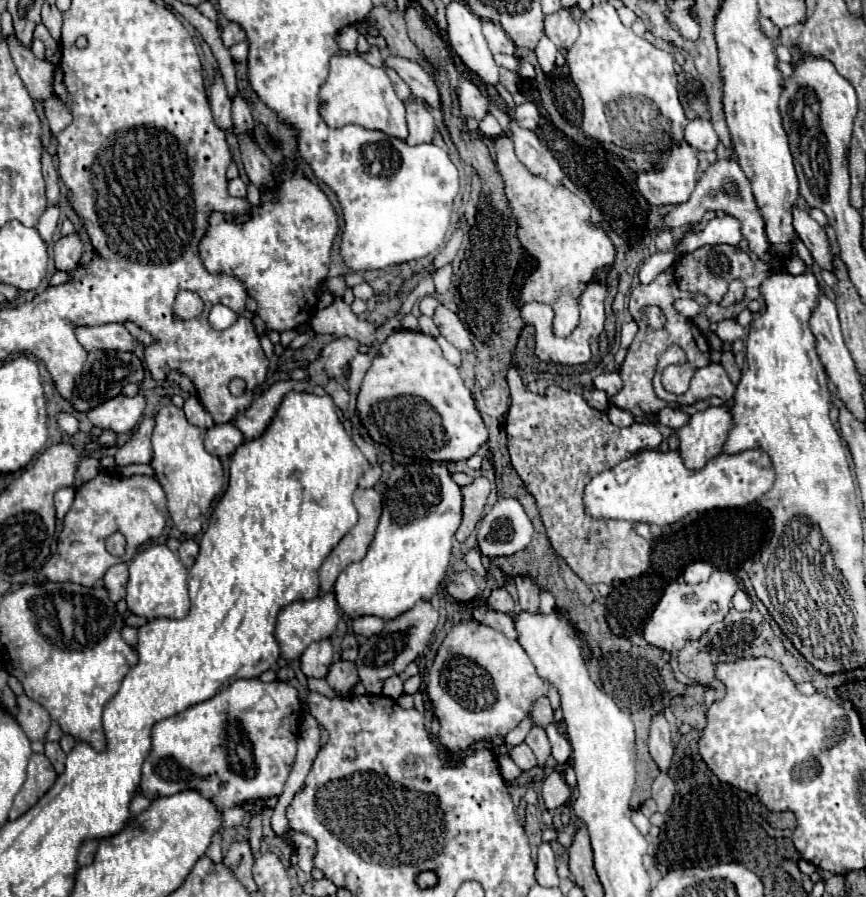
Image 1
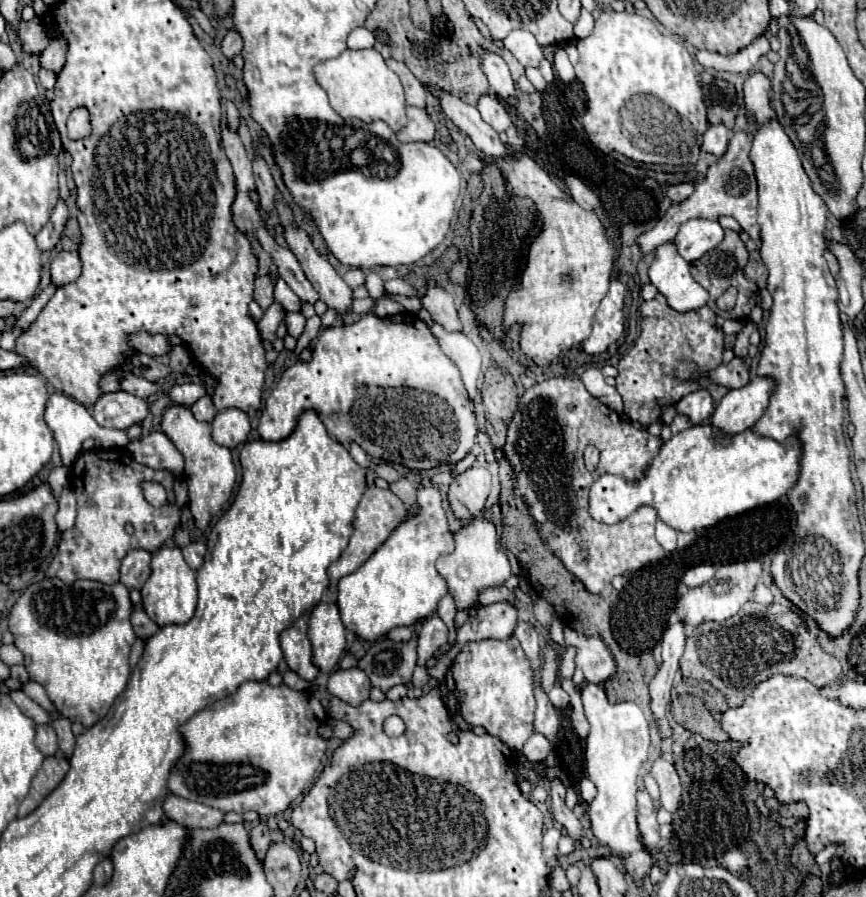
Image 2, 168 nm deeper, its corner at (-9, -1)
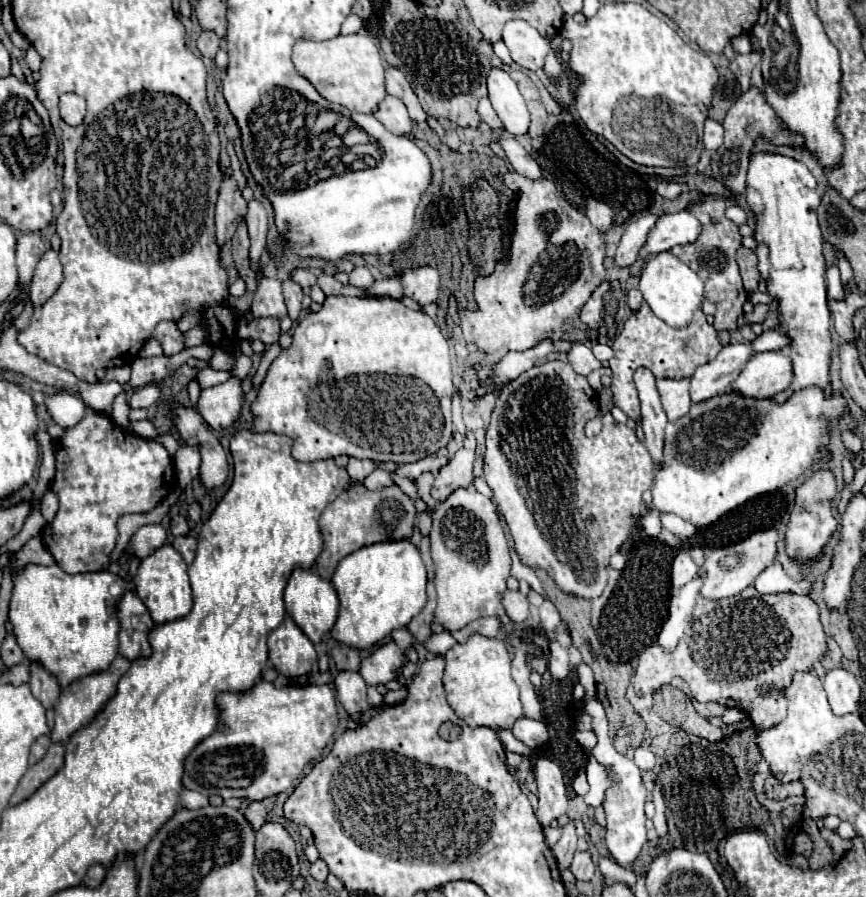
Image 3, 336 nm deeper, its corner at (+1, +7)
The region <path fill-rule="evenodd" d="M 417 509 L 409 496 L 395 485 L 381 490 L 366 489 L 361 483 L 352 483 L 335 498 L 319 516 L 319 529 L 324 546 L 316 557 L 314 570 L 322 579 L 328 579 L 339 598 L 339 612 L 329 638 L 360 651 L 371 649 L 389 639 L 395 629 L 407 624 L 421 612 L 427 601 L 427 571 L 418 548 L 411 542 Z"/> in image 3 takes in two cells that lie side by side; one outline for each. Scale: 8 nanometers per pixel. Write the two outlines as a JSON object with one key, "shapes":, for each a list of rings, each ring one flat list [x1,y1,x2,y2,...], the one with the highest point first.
{"shapes":[[[352,483,335,498,319,516,319,529,324,546,316,557,314,570,322,579,331,580,339,562,361,547,384,541,410,539,417,523,417,509,409,496,395,485,381,490,366,489,361,483]],[[410,539,404,541,384,541,361,547,339,562,331,583,339,598,339,612,335,625,331,628,329,638,333,643,338,642,360,651,371,649,389,639,395,629,407,627,407,624,421,612,427,601,426,584,427,571,422,556]]]}

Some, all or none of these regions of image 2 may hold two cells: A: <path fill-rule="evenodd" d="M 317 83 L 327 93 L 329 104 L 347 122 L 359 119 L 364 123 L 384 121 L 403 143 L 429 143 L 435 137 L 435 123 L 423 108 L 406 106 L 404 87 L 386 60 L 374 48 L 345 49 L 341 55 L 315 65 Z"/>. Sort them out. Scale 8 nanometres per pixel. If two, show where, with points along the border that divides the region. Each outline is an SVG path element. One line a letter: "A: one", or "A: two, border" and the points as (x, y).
A: two, border (406, 106), (406, 124), (396, 132)

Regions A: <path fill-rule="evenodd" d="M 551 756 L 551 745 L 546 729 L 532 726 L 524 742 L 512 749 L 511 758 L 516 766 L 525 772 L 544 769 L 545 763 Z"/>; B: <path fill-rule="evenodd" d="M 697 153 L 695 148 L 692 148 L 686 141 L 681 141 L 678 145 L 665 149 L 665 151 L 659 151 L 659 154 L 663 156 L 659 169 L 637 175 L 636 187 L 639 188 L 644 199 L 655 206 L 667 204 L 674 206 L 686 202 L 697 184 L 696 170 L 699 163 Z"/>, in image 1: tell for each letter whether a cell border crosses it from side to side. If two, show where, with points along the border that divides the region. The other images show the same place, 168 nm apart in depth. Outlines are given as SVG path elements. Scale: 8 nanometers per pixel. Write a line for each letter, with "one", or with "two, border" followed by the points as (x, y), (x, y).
A: two, border (524, 741), (533, 752), (537, 767)
B: one

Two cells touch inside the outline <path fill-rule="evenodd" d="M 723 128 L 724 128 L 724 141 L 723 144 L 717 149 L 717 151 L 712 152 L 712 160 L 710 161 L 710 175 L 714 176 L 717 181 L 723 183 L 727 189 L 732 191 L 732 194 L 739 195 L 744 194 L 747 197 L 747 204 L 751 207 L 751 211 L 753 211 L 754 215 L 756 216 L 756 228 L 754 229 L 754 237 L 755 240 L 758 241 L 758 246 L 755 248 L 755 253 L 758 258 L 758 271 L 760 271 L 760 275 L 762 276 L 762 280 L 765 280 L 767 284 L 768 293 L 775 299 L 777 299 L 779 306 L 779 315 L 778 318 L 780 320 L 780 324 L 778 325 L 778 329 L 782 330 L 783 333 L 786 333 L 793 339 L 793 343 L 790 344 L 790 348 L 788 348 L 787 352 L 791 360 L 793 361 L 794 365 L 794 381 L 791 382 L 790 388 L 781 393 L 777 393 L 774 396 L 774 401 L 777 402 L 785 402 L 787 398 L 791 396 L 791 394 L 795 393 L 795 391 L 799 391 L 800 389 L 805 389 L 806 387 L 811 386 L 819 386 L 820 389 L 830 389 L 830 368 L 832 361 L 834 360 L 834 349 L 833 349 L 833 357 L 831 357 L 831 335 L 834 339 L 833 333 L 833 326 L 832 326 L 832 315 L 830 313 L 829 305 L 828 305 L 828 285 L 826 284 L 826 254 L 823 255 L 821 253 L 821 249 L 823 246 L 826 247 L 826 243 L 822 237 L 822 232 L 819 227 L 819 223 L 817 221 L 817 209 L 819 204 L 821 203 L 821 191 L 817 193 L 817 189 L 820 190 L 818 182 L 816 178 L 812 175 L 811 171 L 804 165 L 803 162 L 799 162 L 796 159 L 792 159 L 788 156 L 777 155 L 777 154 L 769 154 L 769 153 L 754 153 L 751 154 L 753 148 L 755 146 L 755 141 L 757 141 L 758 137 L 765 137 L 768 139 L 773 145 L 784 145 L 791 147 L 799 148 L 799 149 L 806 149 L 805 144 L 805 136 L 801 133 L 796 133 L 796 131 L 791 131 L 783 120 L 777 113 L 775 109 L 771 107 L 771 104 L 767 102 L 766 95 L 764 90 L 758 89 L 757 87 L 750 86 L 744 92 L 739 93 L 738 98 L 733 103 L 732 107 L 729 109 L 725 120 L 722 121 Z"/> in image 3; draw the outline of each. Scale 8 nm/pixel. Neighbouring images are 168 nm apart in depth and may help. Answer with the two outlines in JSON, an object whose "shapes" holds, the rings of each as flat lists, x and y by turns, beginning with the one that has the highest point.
{"shapes":[[[750,86,744,92,739,93,722,124,724,141,717,151,712,152,710,175,723,183,734,195,744,194,745,192,748,162,758,137,765,137,773,145,790,145,791,147,806,149,805,136,796,133,796,131,791,131,783,123,775,109,767,102,764,90,757,87]],[[754,153,750,156,750,160,748,162,748,171,746,172,746,187,744,195,747,197,747,204,751,207,751,211,753,211,756,216,756,228,754,229,754,237,755,240,758,241,758,246,755,248,755,253,758,258,758,271,760,271,760,275,762,276,762,280,765,280,767,284,768,293,775,299,777,299,779,306,779,315,778,318,780,320,780,324,778,325,778,329,782,330,783,333,786,333,793,339,793,343,790,344,790,348,788,348,787,352,794,365,794,381,791,382,790,388,781,393,777,393,774,396,774,401,777,402,785,402,787,398,791,396,791,394,795,393,795,391,799,391,800,389,805,389,806,387,811,386,819,386,820,389,830,389,830,368,832,361,834,360,834,349,833,349,833,357,831,357,831,335,834,339,833,326,832,326,832,315,830,313,829,305,828,305,828,285,826,284,826,254,823,255,821,253,821,249,823,246,826,247,826,243,822,237,822,232,819,227,819,223,817,221,817,209,819,204,821,203,821,191,817,193,817,189,820,190,818,182,816,178,812,175,811,171,804,165,803,162,799,162,796,159,792,159,788,156,777,155,777,154,769,154,769,153]]]}

